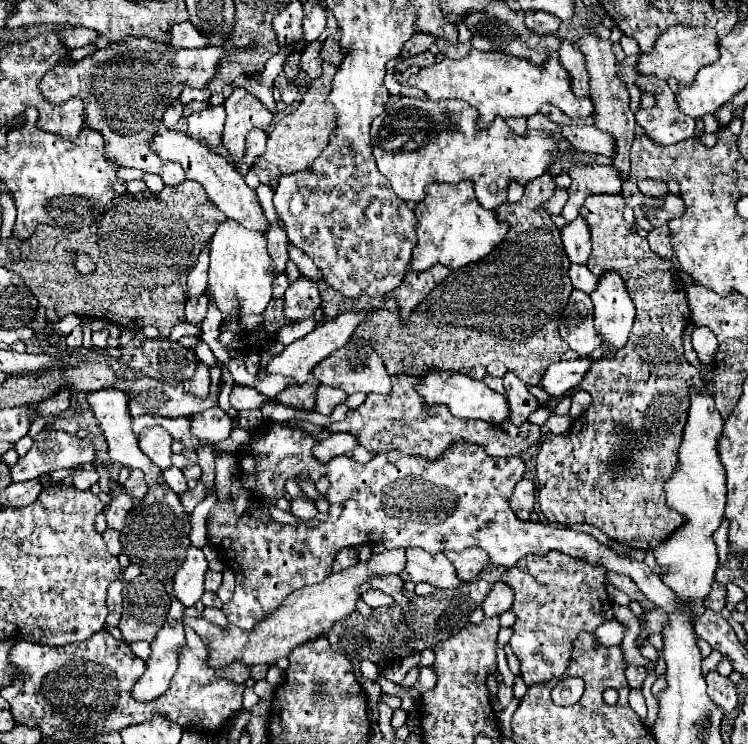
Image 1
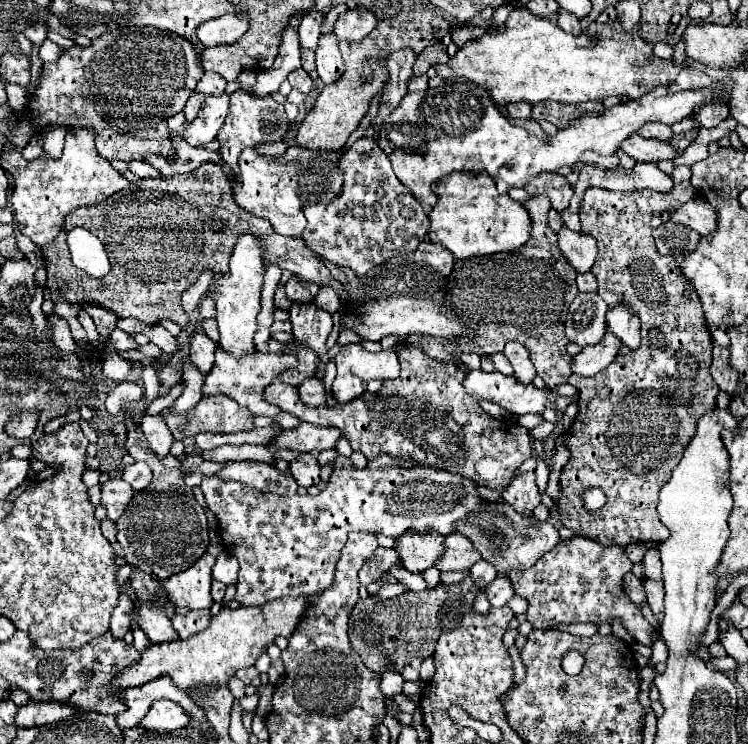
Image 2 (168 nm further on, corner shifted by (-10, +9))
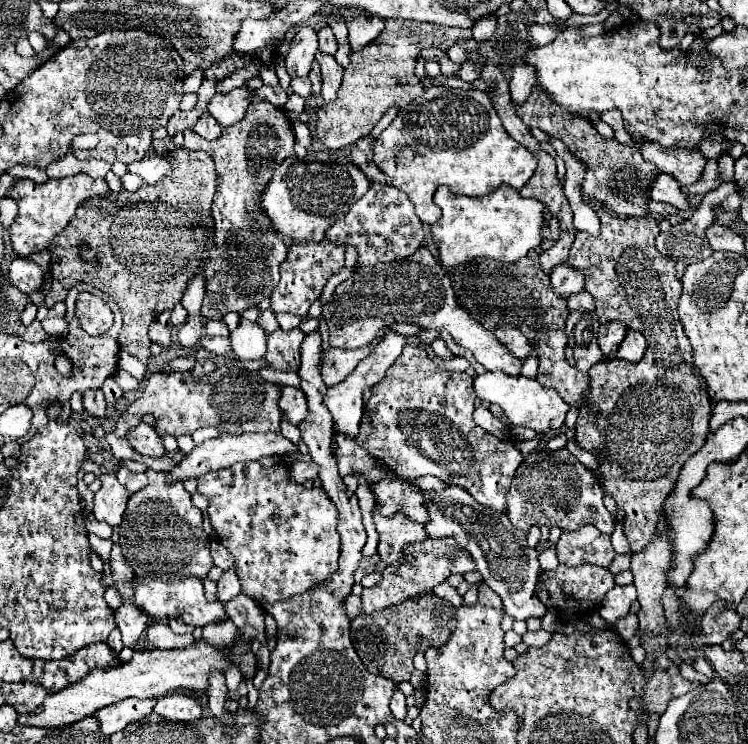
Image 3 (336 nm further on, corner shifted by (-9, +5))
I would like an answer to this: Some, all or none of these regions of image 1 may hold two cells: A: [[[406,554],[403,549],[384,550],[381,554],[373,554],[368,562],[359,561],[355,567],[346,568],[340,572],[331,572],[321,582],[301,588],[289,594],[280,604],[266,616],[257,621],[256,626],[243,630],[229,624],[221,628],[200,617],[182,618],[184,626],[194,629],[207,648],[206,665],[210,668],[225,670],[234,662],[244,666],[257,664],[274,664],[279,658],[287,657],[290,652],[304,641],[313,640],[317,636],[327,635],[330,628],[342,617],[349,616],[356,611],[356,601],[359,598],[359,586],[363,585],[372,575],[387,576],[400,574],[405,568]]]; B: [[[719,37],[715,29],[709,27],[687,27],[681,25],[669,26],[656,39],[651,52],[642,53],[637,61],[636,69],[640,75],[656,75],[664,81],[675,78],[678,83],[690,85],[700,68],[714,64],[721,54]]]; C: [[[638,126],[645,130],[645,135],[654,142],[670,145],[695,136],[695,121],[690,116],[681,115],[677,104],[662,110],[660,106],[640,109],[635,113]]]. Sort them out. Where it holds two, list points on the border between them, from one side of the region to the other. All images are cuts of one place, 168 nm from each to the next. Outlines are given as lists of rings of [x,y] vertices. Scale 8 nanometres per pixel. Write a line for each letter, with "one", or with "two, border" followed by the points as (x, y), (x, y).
A: one
B: one
C: one

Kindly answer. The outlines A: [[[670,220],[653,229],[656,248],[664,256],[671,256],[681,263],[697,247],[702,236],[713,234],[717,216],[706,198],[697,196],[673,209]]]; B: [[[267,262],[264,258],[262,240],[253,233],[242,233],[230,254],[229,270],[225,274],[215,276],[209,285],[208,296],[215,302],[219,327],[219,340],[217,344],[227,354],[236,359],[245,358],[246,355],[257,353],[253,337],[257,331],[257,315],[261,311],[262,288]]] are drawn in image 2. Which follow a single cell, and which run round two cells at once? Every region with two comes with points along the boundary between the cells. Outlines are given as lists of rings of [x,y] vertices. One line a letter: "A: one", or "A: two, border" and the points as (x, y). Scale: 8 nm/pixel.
A: two, border (670, 220), (685, 224), (702, 235)
B: one

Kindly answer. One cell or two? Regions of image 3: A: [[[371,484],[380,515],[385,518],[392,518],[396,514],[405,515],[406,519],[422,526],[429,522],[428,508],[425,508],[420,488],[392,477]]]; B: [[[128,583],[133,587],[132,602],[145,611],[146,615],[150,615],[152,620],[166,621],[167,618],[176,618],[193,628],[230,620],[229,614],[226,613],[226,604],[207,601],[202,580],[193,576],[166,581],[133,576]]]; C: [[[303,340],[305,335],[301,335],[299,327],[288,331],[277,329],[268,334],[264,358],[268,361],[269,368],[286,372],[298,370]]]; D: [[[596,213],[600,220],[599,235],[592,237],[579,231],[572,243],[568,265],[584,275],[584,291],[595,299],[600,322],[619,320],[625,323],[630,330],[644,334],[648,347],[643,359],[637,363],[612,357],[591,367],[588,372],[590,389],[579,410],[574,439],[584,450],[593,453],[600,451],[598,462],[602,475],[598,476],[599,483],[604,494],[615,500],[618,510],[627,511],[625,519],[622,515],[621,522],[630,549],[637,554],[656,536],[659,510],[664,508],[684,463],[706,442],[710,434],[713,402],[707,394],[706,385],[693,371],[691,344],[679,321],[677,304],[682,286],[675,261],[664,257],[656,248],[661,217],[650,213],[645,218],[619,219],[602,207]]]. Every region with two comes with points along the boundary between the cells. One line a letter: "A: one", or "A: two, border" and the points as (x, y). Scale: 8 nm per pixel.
A: one
B: one
C: one
D: one

